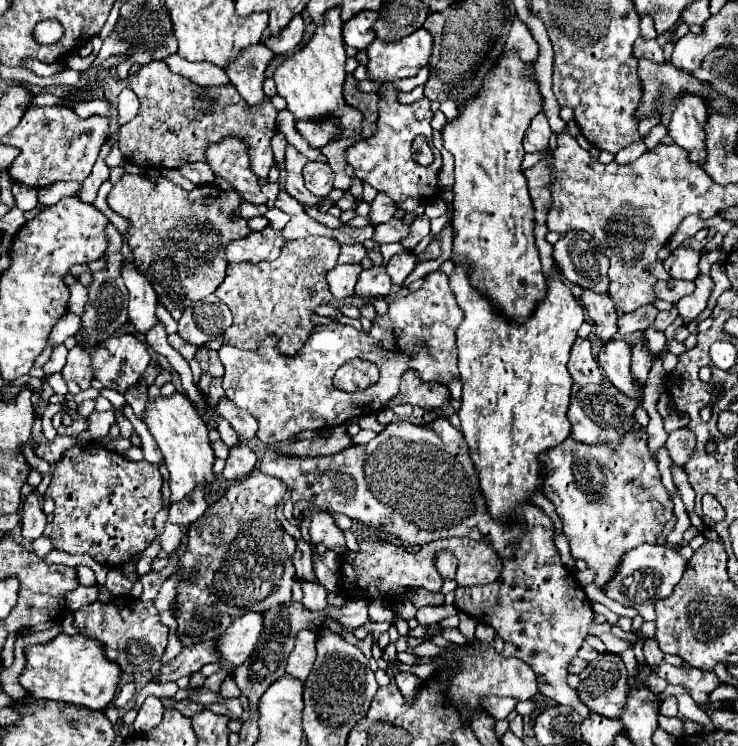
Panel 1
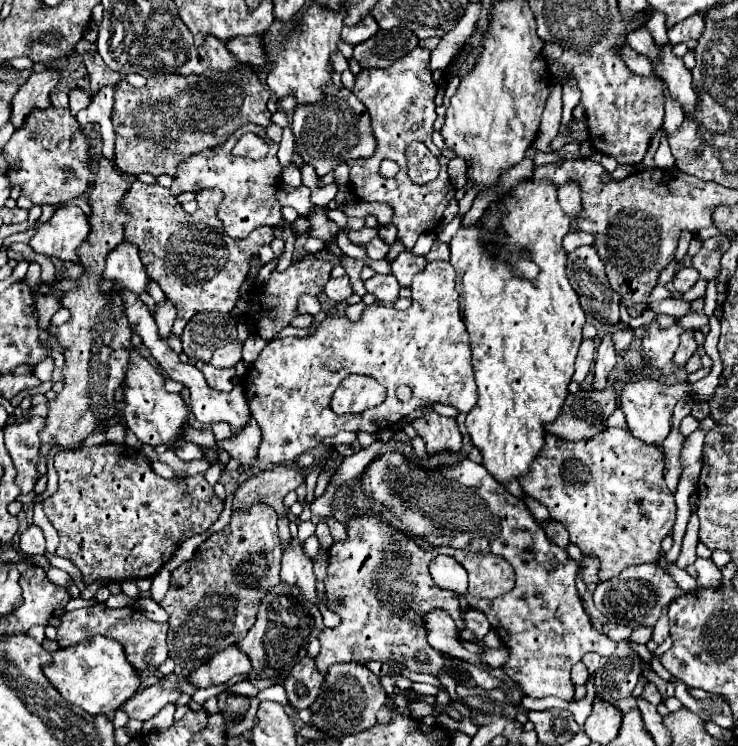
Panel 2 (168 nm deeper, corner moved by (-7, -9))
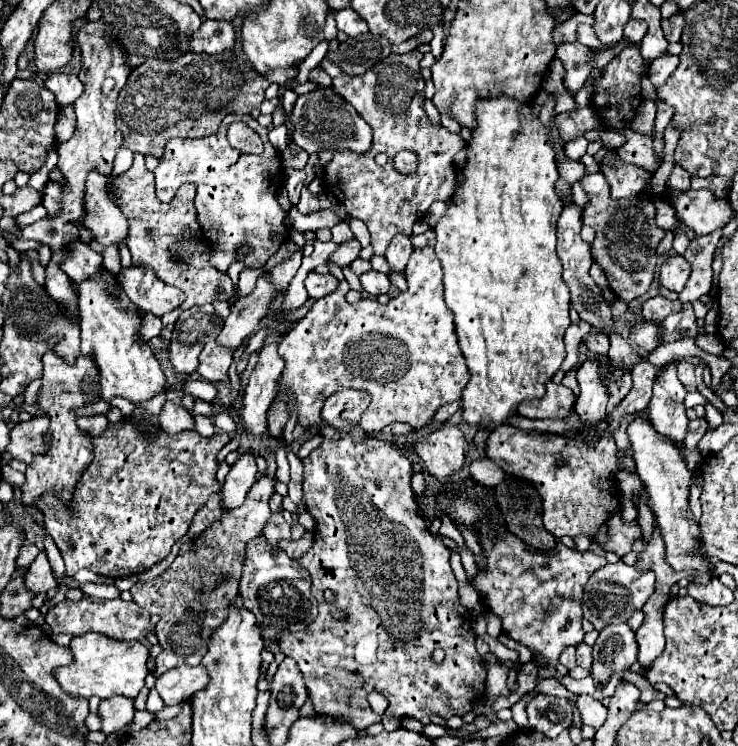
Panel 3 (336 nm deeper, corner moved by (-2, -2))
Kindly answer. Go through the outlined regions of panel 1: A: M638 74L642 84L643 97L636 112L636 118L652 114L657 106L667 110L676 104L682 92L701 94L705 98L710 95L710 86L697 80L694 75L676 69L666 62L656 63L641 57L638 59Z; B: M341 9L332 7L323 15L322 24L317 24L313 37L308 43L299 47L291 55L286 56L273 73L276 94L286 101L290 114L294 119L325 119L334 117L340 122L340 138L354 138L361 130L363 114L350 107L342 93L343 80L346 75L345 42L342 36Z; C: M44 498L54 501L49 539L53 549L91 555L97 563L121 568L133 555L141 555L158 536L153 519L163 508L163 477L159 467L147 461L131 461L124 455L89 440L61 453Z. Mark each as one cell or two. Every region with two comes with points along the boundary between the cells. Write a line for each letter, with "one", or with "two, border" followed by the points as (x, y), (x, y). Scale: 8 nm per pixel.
A: one
B: one
C: one

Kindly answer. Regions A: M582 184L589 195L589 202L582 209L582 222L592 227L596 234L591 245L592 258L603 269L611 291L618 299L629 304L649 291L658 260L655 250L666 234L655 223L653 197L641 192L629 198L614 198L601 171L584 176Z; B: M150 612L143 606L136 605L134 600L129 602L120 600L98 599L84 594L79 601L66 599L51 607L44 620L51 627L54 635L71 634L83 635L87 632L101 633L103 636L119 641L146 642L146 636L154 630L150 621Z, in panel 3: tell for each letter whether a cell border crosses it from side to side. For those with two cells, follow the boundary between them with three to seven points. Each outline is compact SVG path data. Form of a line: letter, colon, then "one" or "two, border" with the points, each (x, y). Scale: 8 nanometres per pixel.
A: one
B: one

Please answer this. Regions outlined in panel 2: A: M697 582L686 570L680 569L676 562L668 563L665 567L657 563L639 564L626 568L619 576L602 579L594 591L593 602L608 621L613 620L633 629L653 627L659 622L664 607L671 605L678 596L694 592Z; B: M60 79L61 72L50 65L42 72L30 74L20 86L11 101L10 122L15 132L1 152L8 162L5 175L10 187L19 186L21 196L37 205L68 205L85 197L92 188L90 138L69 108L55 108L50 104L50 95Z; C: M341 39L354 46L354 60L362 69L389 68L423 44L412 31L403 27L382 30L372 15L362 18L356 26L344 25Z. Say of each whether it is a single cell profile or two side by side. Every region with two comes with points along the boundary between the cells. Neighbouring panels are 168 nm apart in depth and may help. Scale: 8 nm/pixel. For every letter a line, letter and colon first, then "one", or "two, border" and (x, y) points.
A: two, border (665, 567), (669, 575), (685, 592)
B: two, border (52, 106), (35, 108), (25, 118), (24, 122), (15, 129)
C: two, border (380, 28), (370, 38), (354, 46)

